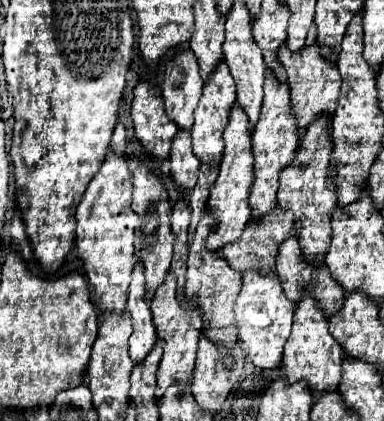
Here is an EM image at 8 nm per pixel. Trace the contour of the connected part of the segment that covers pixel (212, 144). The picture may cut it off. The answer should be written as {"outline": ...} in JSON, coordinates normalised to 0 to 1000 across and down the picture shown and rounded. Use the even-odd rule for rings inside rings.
{"outline":[[[576,143],[565,152],[565,162],[544,176],[544,190],[529,204],[529,223],[523,238],[508,257],[508,295],[497,309],[497,328],[503,328],[503,361],[523,385],[570,385],[576,366],[581,366],[581,304],[591,295],[591,271],[596,257],[612,238],[612,190],[596,176],[591,152]]]}

